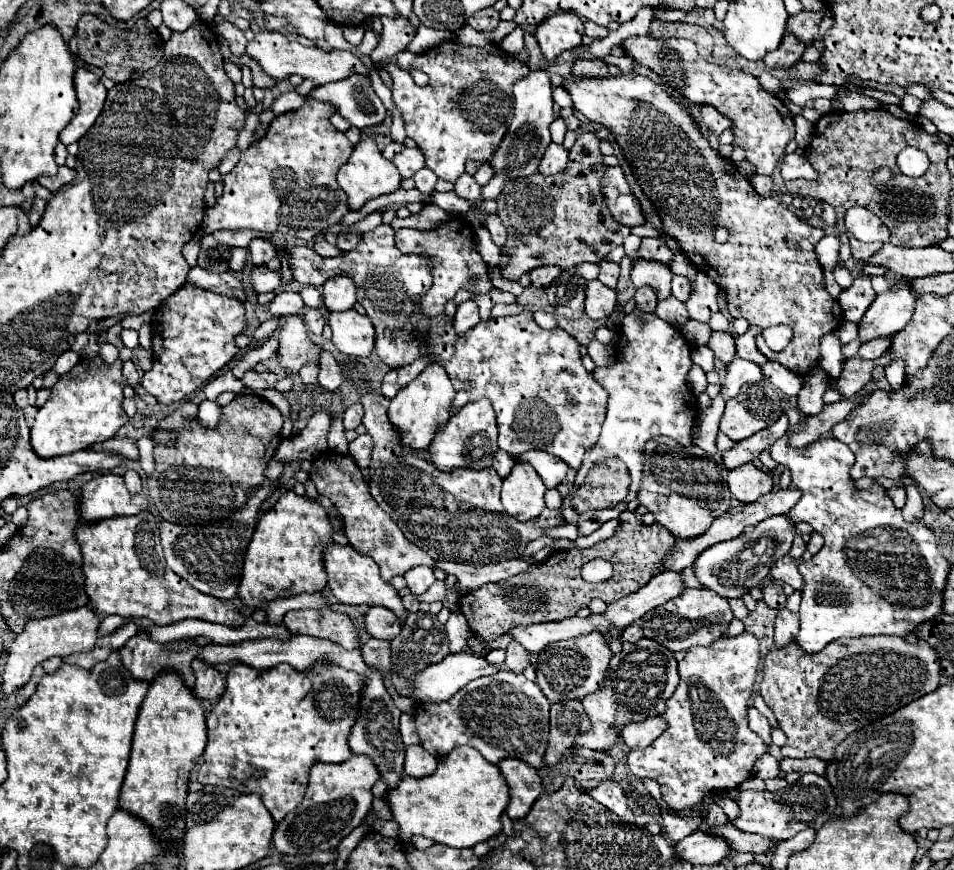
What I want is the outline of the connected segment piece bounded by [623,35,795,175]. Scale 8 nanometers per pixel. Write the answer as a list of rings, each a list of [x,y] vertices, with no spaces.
[[[637,35],[625,39],[623,47],[637,63],[655,71],[663,85],[671,89],[671,93],[687,99],[693,105],[711,105],[723,117],[731,119],[731,131],[735,137],[733,145],[745,151],[745,161],[757,169],[757,175],[773,173],[777,161],[785,153],[785,145],[795,137],[793,115],[783,105],[783,101],[765,91],[753,75],[703,59],[697,53],[695,43],[689,39],[651,39],[649,35]]]

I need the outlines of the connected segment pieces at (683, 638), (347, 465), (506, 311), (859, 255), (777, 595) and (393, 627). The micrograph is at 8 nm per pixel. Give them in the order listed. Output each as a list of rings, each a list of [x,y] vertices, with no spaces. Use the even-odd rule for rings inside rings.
[[[683,589],[683,593],[675,599],[669,599],[663,603],[663,607],[655,607],[655,611],[647,611],[643,619],[637,623],[643,627],[645,637],[651,637],[663,647],[671,651],[691,649],[695,645],[709,645],[715,639],[723,637],[727,633],[727,625],[731,623],[733,613],[729,609],[729,601],[719,597],[711,589]]]
[[[333,453],[333,457],[315,459],[313,469],[311,469],[311,479],[315,481],[319,495],[333,497],[335,507],[345,507],[347,509],[347,511],[339,511],[339,513],[341,513],[343,523],[345,523],[345,535],[349,539],[349,545],[355,551],[359,551],[361,555],[367,555],[373,561],[377,561],[383,579],[391,581],[391,577],[403,575],[405,571],[409,571],[415,565],[435,565],[435,559],[431,559],[423,549],[419,549],[415,543],[411,543],[401,533],[401,529],[391,521],[391,517],[381,511],[381,507],[371,497],[369,487],[363,481],[363,475],[361,475],[359,467],[349,457]],[[339,497],[343,497],[345,501],[343,499],[337,501]]]
[[[495,305],[491,309],[491,317],[503,317],[503,315],[515,315],[521,313],[523,309],[519,305]]]
[[[849,235],[849,243],[851,243],[851,253],[853,253],[853,257],[859,259],[859,261],[867,261],[875,251],[881,249],[879,243],[865,245],[865,243],[859,243],[859,241],[857,241],[855,237],[851,237],[851,235]]]
[[[767,577],[763,583],[765,583],[765,585],[763,585],[763,601],[765,601],[769,607],[773,607],[773,609],[781,609],[783,603],[785,603],[785,599],[787,599],[787,595],[785,595],[783,589],[781,589],[781,585],[773,583],[769,577]]]
[[[369,607],[365,613],[365,631],[375,639],[391,641],[399,635],[403,623],[385,607]]]

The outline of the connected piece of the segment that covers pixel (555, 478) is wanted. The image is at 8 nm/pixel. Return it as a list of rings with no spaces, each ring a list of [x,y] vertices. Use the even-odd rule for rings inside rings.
[[[527,451],[527,453],[517,455],[517,459],[531,463],[535,467],[535,471],[539,473],[539,477],[543,479],[547,489],[555,489],[565,479],[565,475],[569,471],[567,463],[563,463],[561,459],[557,459],[545,451]]]

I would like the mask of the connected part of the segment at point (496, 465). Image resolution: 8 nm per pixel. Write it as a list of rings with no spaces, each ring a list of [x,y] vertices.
[[[499,449],[497,453],[495,453],[495,459],[493,459],[493,469],[501,475],[501,477],[507,477],[509,475],[509,471],[511,471],[511,467],[513,467],[513,457],[507,453],[507,451],[503,451],[503,449]]]

